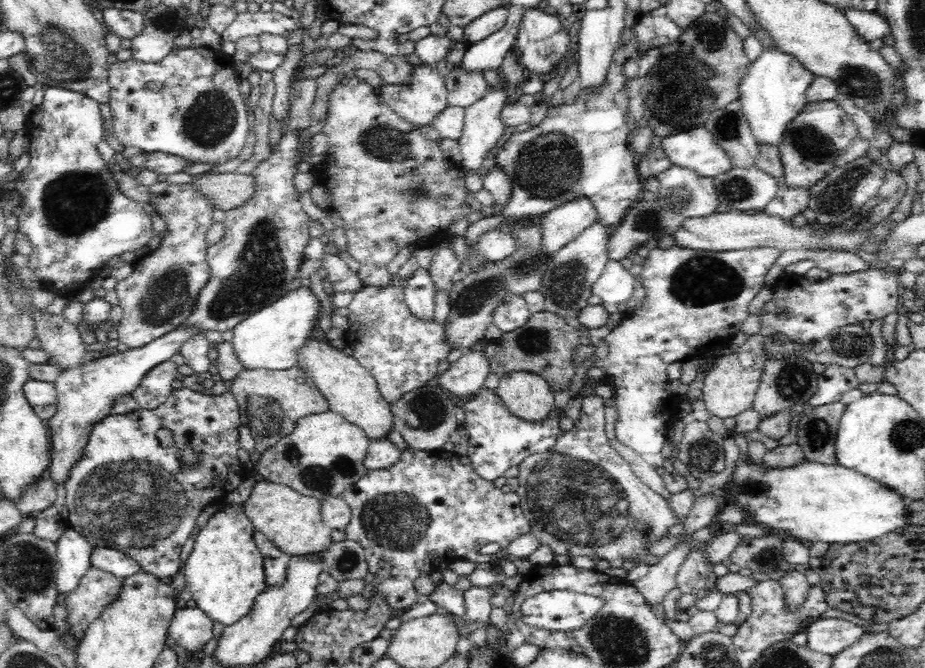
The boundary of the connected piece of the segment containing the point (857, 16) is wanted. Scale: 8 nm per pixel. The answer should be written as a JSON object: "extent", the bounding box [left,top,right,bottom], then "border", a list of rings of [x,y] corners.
{"extent":[840,7,891,43],"border":[[[845,7],[840,9],[840,12],[846,15],[850,25],[854,26],[856,33],[867,43],[871,40],[876,40],[876,38],[884,38],[884,36],[890,36],[891,34],[890,23],[877,10],[866,12],[852,7]]]}

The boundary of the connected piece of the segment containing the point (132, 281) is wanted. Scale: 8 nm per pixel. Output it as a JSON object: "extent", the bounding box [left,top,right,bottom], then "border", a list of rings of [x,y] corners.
{"extent":[115,181,215,349],"border":[[[156,181],[149,186],[151,198],[149,204],[168,225],[159,248],[146,250],[141,253],[139,259],[133,264],[133,273],[120,280],[115,287],[119,298],[119,305],[123,308],[122,320],[117,324],[118,341],[126,348],[136,349],[150,344],[156,338],[175,330],[186,322],[190,312],[196,306],[196,298],[200,294],[211,276],[211,269],[207,262],[208,244],[206,243],[208,230],[214,224],[213,214],[215,209],[212,204],[192,183],[172,184],[168,181]]]}

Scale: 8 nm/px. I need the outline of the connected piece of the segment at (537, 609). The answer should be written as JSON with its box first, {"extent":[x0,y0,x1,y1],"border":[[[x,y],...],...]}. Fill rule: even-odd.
{"extent":[521,590,602,632],"border":[[[569,590],[546,591],[527,598],[521,604],[521,619],[536,628],[570,632],[582,628],[586,622],[598,615],[602,604],[602,597],[590,594],[575,593]]]}

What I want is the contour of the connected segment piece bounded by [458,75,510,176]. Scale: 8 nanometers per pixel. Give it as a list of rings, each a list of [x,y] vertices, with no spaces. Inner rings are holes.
[[[502,75],[501,77],[502,82],[500,83],[500,89],[494,91],[494,89],[489,87],[486,88],[486,92],[484,92],[472,106],[468,106],[468,108],[465,109],[464,126],[461,137],[458,139],[462,155],[460,165],[465,170],[470,170],[470,172],[478,174],[478,176],[480,176],[480,170],[482,170],[482,164],[484,164],[488,152],[496,146],[496,142],[498,143],[500,141],[500,136],[504,134],[504,128],[506,128],[500,114],[502,108],[510,101],[510,97],[506,93],[506,88],[504,86],[503,81],[505,79]]]

